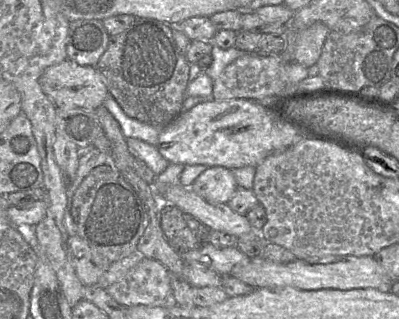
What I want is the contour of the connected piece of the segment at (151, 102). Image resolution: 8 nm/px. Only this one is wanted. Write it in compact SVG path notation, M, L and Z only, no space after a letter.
M137 18L123 32L110 36L106 51L96 65L109 94L130 118L152 126L167 126L182 112L189 84L190 63L180 51L173 36L173 27L155 19Z

